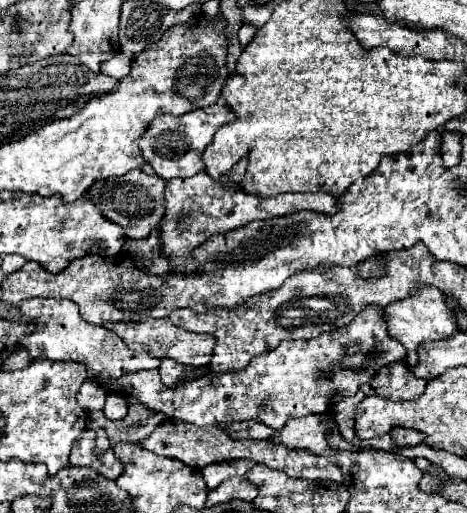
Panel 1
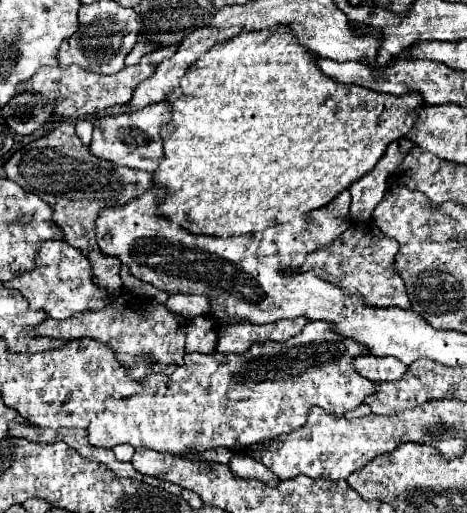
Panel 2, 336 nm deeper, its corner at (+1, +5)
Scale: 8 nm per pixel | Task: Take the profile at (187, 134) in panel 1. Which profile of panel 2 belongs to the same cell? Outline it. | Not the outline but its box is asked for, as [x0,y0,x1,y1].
[90,103,172,173]

